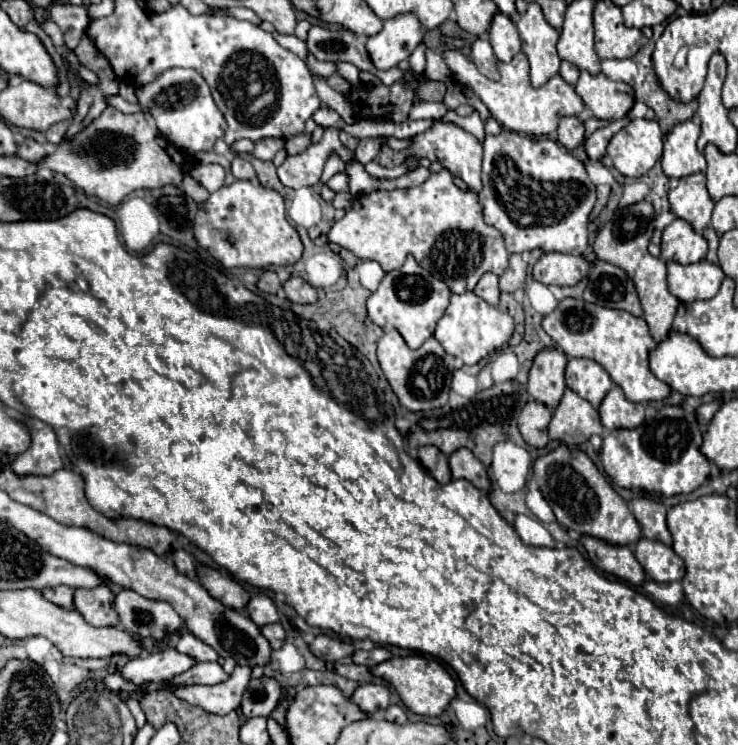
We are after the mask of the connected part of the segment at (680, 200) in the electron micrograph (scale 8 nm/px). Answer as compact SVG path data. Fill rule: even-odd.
M693 173L677 181L677 185L669 191L671 211L689 221L691 227L701 233L709 221L713 211L713 199L707 195L707 177L703 173Z

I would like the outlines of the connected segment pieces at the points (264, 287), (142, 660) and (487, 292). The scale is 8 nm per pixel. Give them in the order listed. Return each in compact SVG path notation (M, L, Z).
M263 271L259 281L257 281L257 287L265 293L277 293L281 289L281 281L279 281L275 271Z
M165 649L165 651L159 651L159 653L145 653L145 655L137 657L137 659L127 661L127 665L121 667L119 673L121 673L121 677L123 677L125 681L131 681L131 683L135 683L135 685L143 685L143 683L147 683L147 681L167 681L167 679L171 679L173 675L179 675L179 673L187 671L193 663L195 663L195 661L193 661L191 657L179 653L177 649Z
M487 273L479 279L477 287L473 289L475 295L479 295L481 299L485 299L489 305L499 305L499 285L497 285L497 277L493 273Z

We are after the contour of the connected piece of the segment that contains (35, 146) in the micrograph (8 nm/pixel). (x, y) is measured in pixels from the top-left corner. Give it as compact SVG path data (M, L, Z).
M25 139L19 147L17 147L17 155L21 157L21 159L27 159L27 161L33 161L33 163L37 163L37 161L41 161L47 153L45 153L45 147L41 145L41 143L37 143L35 139Z

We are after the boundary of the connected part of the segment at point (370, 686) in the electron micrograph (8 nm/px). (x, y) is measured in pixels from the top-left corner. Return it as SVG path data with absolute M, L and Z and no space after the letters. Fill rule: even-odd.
M367 683L367 685L361 685L351 701L365 713L373 715L377 713L379 709L387 709L389 707L389 699L391 699L391 693L385 685L375 685L375 683Z

